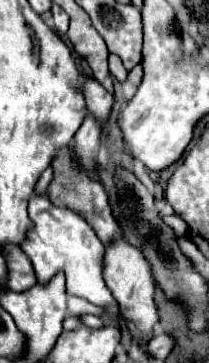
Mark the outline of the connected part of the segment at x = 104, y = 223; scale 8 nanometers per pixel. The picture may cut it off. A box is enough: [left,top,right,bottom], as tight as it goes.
[48,152,120,244]

